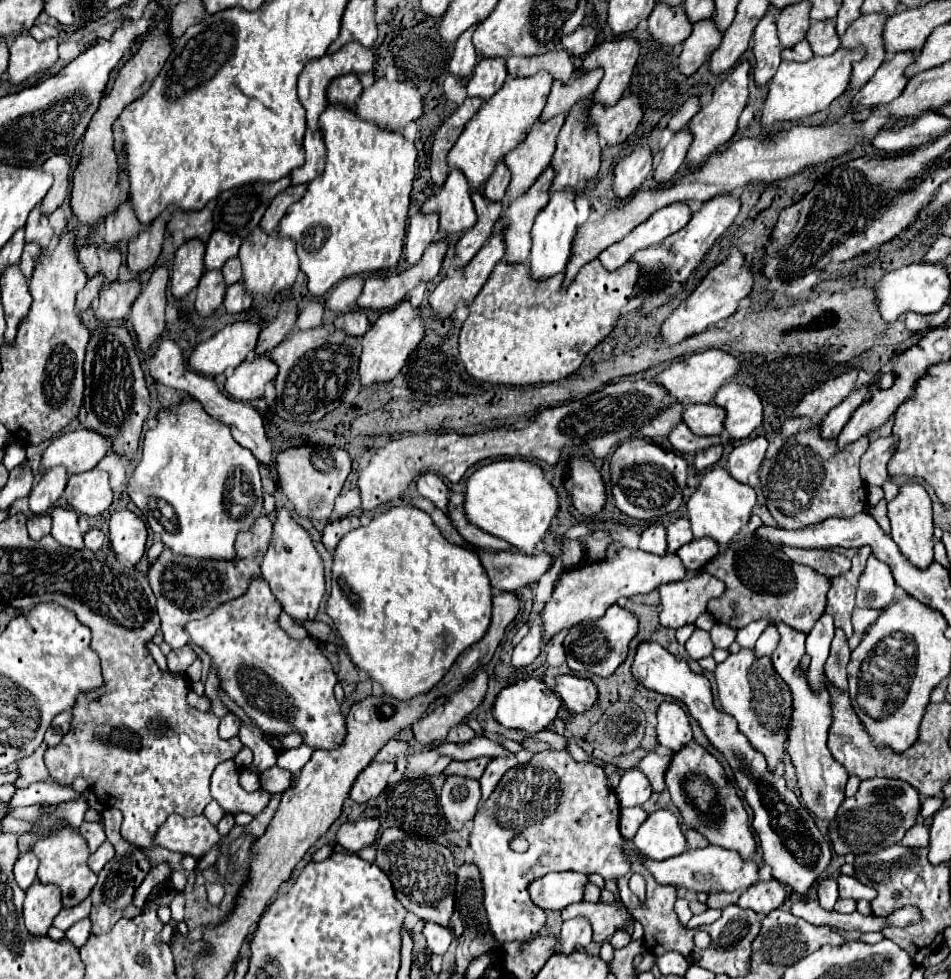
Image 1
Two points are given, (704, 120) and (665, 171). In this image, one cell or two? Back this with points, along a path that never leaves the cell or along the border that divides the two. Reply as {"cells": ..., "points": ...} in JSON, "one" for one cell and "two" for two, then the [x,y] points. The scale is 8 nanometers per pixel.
{"cells":"two","points":[[685,167],[687,151],[690,149],[692,143],[692,133],[690,127],[688,126]]}

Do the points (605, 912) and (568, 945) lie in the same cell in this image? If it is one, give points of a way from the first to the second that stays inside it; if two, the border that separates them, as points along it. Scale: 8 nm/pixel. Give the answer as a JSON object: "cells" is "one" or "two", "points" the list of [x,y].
{"cells":"two","points":[[564,922],[568,921],[569,919],[574,919],[578,916],[586,917],[591,922],[592,941]]}

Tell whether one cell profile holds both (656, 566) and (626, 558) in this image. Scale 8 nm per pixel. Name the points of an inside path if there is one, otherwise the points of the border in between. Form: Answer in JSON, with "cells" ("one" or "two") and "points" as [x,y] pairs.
{"cells":"one","points":[[641,564]]}

